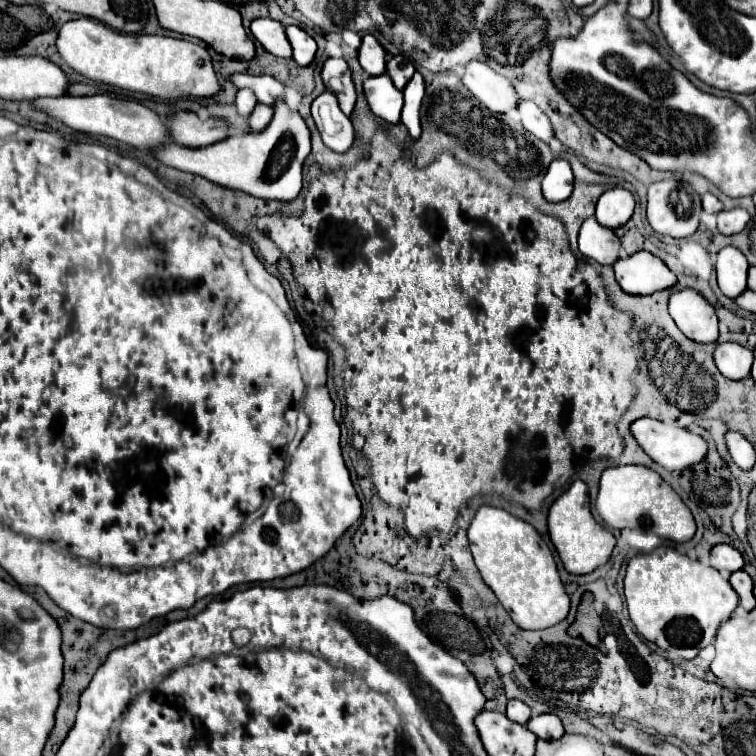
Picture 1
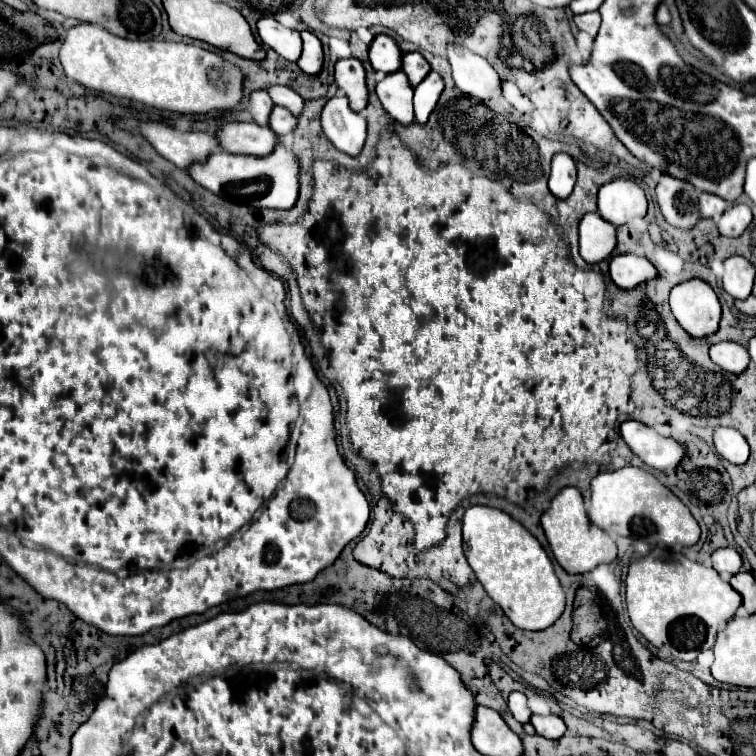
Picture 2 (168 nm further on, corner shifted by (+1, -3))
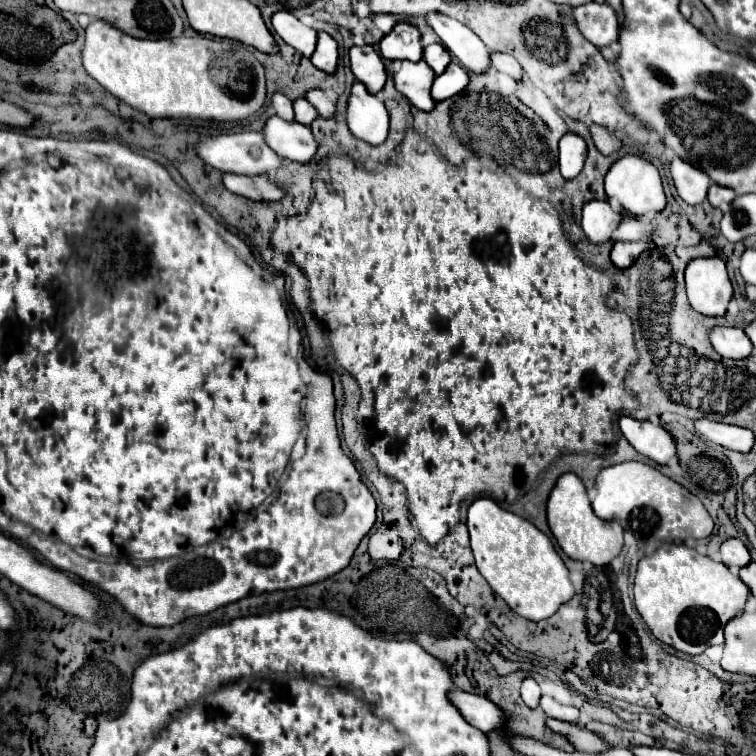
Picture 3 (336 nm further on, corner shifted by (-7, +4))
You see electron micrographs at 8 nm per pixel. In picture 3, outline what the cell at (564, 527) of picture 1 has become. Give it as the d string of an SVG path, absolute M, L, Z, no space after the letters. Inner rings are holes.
M564 473L558 477L554 489L550 491L548 503L548 525L550 531L560 545L560 549L570 557L578 561L590 561L598 567L608 565L618 553L622 551L622 527L612 521L602 521L596 517L596 513L590 507L590 499L586 495L586 489L582 481L574 473Z

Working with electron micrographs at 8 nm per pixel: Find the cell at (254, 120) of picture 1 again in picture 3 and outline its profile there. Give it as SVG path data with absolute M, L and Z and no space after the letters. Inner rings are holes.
M296 99L294 113L296 113L296 121L304 125L310 125L318 117L318 111L312 109L312 103L308 103L308 99Z

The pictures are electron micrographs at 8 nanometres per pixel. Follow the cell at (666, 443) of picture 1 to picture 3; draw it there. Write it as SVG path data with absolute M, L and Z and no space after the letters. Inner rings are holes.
M620 417L618 425L622 435L628 439L628 443L640 455L652 459L654 463L666 465L676 455L674 439L664 427L652 425L648 421L638 421L632 417Z

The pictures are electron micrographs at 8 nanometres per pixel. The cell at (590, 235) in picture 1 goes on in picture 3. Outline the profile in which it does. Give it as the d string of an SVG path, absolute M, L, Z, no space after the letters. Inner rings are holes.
M592 199L582 209L582 229L592 243L610 241L618 223L620 213L616 213L608 201Z

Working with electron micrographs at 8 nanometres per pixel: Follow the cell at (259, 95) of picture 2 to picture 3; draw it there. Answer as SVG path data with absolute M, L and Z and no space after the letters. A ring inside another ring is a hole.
M274 93L272 97L272 107L276 109L276 115L286 119L286 121L294 121L294 111L292 111L292 101L282 95L282 93Z

